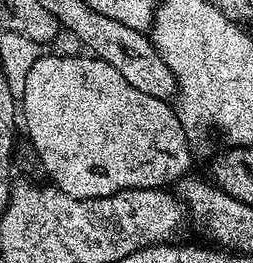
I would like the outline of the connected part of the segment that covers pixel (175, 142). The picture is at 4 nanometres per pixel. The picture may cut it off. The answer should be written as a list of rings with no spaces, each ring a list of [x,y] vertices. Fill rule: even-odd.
[[[84,55],[85,57],[41,57],[37,62],[30,64],[27,69],[27,90],[29,89],[29,133],[27,140],[35,147],[37,158],[41,161],[41,168],[47,174],[48,180],[62,189],[67,195],[82,201],[83,199],[99,199],[110,197],[124,189],[159,189],[172,186],[181,177],[190,172],[193,165],[191,142],[185,136],[185,126],[177,117],[176,108],[163,99],[155,99],[155,95],[147,95],[136,87],[131,87],[111,63],[103,63],[98,57]]]

